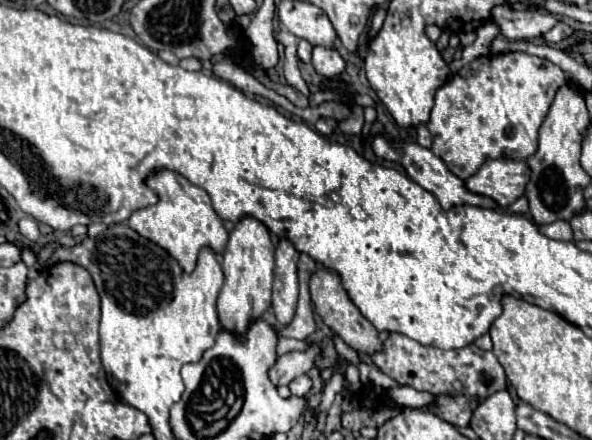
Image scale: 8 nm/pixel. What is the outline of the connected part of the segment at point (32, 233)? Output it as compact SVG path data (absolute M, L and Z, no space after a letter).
M25 217L19 221L19 231L23 237L27 237L31 243L35 243L39 239L39 227L35 223L33 217Z

